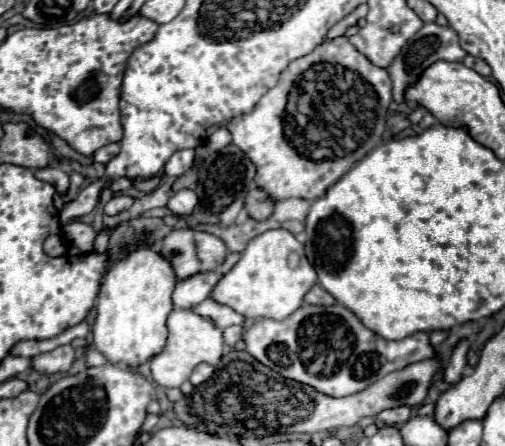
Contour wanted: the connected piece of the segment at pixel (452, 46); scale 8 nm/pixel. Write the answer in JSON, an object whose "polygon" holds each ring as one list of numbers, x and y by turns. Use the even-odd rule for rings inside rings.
{"polygon":[[430,22,430,24,424,24,416,34,414,38,400,50,400,54,394,58,394,62,388,66,388,74,392,78,392,92,394,92,394,100,396,102,402,102,404,100,404,88,414,84,418,80,418,74,430,66,432,62,436,60,462,60,466,56,466,52,460,48,458,44,458,34,450,28,450,26,440,26,436,22]]}

